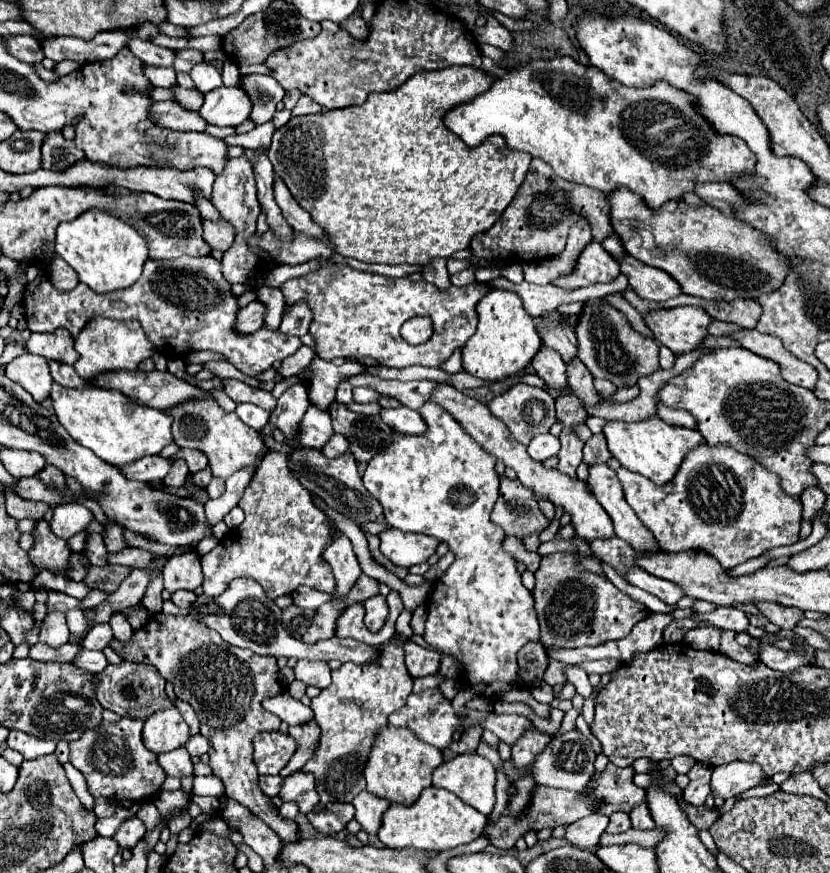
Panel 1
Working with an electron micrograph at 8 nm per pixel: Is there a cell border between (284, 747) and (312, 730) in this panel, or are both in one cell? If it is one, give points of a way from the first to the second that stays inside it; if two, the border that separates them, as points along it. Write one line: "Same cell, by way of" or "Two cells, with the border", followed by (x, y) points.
Two cells, with the border (280, 775), (280, 772), (288, 765), (288, 762), (292, 759), (292, 756), (294, 755), (294, 752), (297, 748), (297, 742), (288, 734)

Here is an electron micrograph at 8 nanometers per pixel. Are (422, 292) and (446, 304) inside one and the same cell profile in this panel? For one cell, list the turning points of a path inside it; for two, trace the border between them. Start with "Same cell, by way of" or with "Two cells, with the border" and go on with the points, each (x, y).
Same cell, by way of (436, 298)

